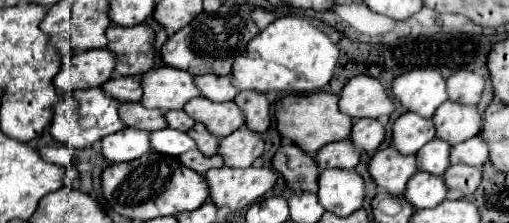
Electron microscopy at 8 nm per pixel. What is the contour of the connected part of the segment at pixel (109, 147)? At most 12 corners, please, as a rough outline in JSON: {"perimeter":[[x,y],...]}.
{"perimeter":[[126,127],[102,139],[110,163],[134,161],[152,151],[148,131]]}

